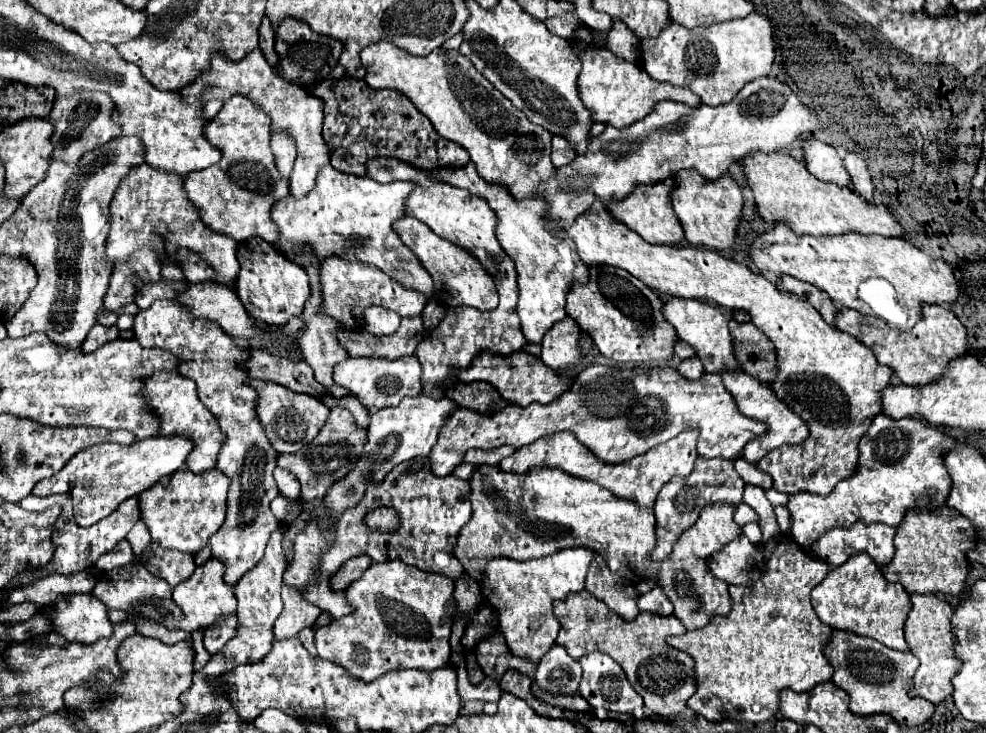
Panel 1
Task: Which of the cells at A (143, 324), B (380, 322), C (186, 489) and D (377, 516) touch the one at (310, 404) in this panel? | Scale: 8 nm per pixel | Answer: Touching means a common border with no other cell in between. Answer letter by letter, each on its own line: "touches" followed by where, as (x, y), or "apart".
A: touches (258, 418)
B: apart
C: apart
D: apart

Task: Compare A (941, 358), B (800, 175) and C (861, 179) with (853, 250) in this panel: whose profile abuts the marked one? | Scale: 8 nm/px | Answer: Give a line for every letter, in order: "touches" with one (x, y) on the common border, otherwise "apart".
A: touches (920, 314)
B: touches (833, 234)
C: apart

